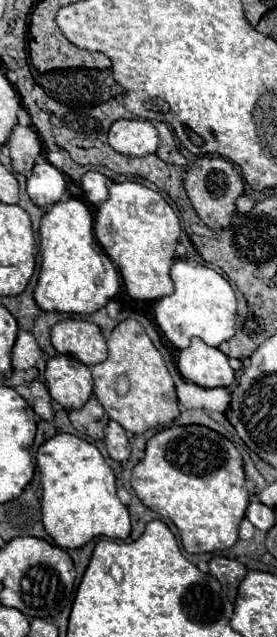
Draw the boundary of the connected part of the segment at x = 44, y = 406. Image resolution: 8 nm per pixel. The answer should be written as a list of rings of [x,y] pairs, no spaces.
[[[32,382],[30,386],[21,385],[16,388],[16,391],[34,408],[34,412],[42,420],[46,420],[46,422],[54,420],[52,398],[50,398],[50,394],[42,382]]]

